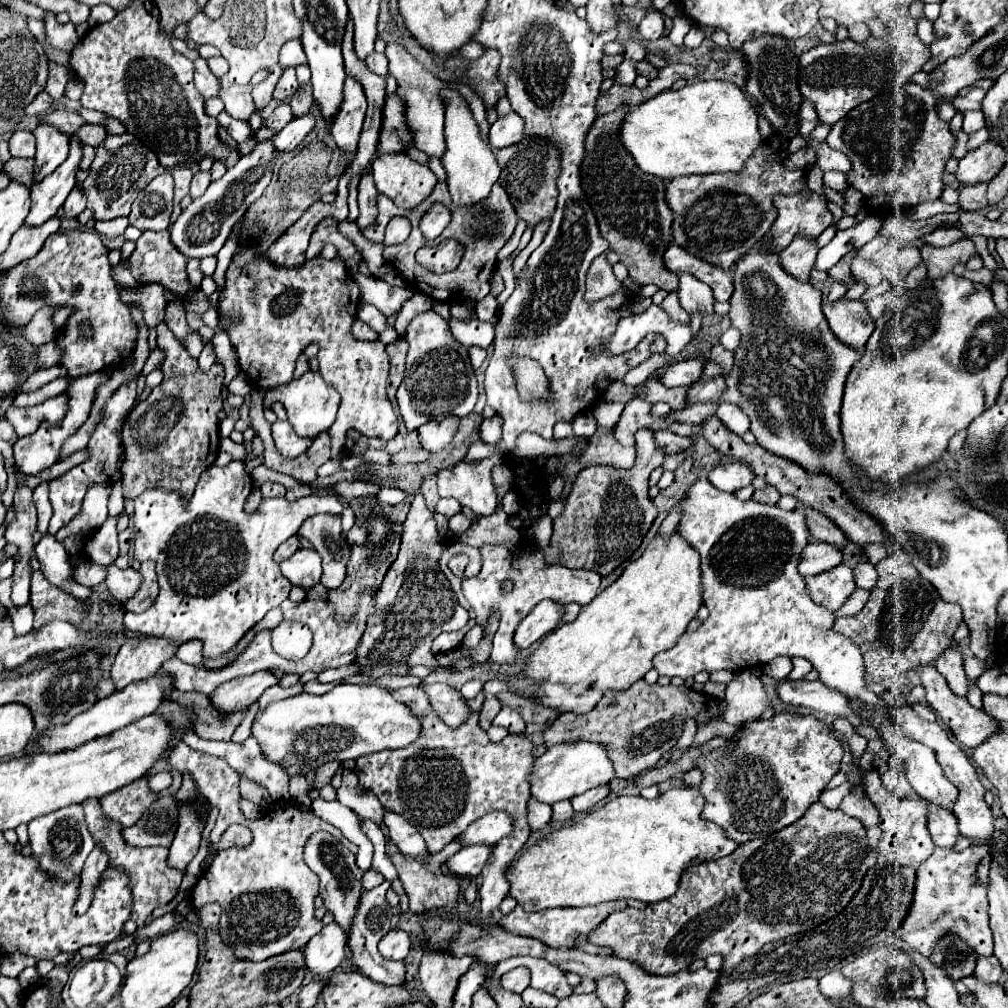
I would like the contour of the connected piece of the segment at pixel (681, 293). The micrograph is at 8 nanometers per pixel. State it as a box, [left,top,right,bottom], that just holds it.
[678,273,714,315]

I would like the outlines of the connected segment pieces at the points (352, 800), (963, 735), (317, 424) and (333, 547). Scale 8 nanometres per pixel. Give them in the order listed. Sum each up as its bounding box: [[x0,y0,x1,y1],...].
[[338,771,384,823],[918,665,1002,749],[264,371,340,439],[298,515,350,589]]

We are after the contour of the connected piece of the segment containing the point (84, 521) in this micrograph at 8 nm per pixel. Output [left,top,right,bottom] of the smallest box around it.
[56,485,108,541]

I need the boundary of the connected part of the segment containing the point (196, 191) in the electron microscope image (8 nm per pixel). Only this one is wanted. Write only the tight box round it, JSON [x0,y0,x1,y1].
[190,171,210,199]

